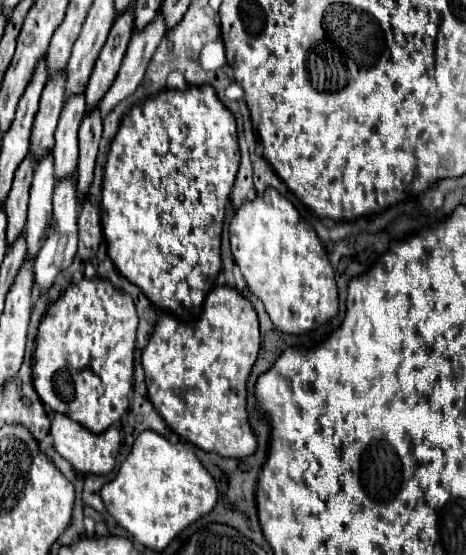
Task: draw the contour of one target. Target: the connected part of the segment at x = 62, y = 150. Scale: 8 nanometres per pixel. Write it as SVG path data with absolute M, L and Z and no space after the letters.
M78 94L66 100L58 128L54 132L56 144L52 148L54 156L54 178L64 180L64 176L74 176L76 162L78 162L78 128L84 116L84 94Z

